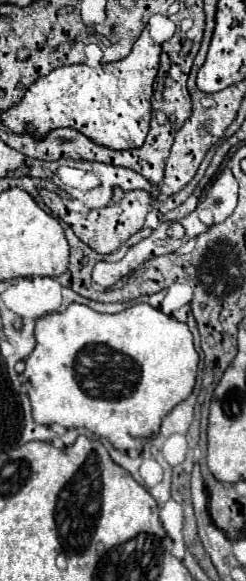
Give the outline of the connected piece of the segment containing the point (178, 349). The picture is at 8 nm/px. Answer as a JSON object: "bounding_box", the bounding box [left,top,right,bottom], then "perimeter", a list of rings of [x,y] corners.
{"bounding_box":[24,303,200,451],"perimeter":[[[70,303],[66,307],[66,311],[48,313],[48,315],[44,315],[44,317],[40,317],[36,321],[36,347],[26,357],[26,369],[24,369],[24,377],[30,383],[28,397],[30,397],[30,403],[32,403],[32,417],[40,425],[54,425],[54,423],[58,423],[58,425],[62,425],[66,429],[70,429],[70,427],[84,427],[84,429],[92,431],[94,435],[108,439],[120,451],[136,449],[142,439],[158,435],[162,419],[180,401],[184,401],[192,393],[192,389],[196,385],[196,375],[198,375],[198,361],[200,361],[200,357],[198,357],[198,351],[194,349],[194,341],[192,341],[192,333],[188,329],[188,325],[176,321],[170,315],[164,315],[160,309],[154,309],[154,307],[150,307],[146,303],[138,303],[138,305],[128,307],[122,313],[108,315],[108,313],[98,313],[98,311],[94,311],[94,309],[86,307],[86,305],[80,305],[80,303]]]}

